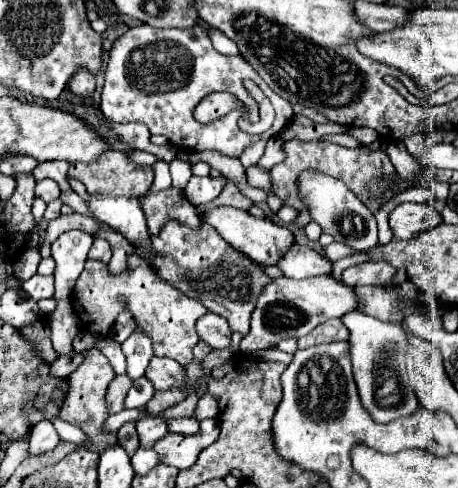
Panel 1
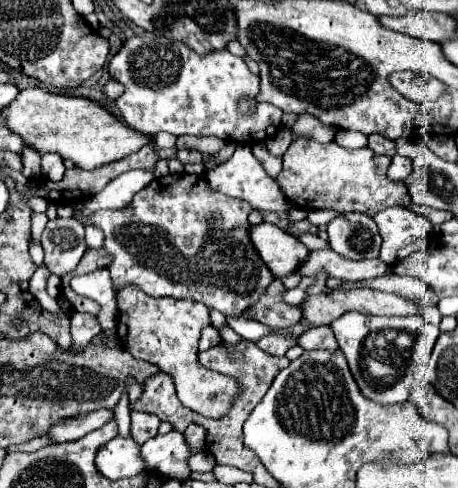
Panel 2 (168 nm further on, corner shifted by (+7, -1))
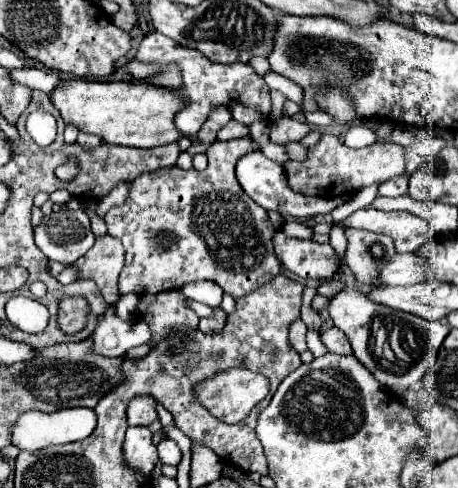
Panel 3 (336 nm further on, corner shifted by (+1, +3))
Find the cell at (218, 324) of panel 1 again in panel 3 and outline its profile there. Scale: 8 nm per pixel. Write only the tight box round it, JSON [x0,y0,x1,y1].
[181,281,223,307]

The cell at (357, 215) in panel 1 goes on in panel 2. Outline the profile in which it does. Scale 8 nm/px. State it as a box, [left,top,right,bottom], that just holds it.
[327,211,381,259]

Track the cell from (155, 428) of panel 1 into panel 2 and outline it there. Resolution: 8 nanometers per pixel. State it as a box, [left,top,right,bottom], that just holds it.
[131,411,159,445]

